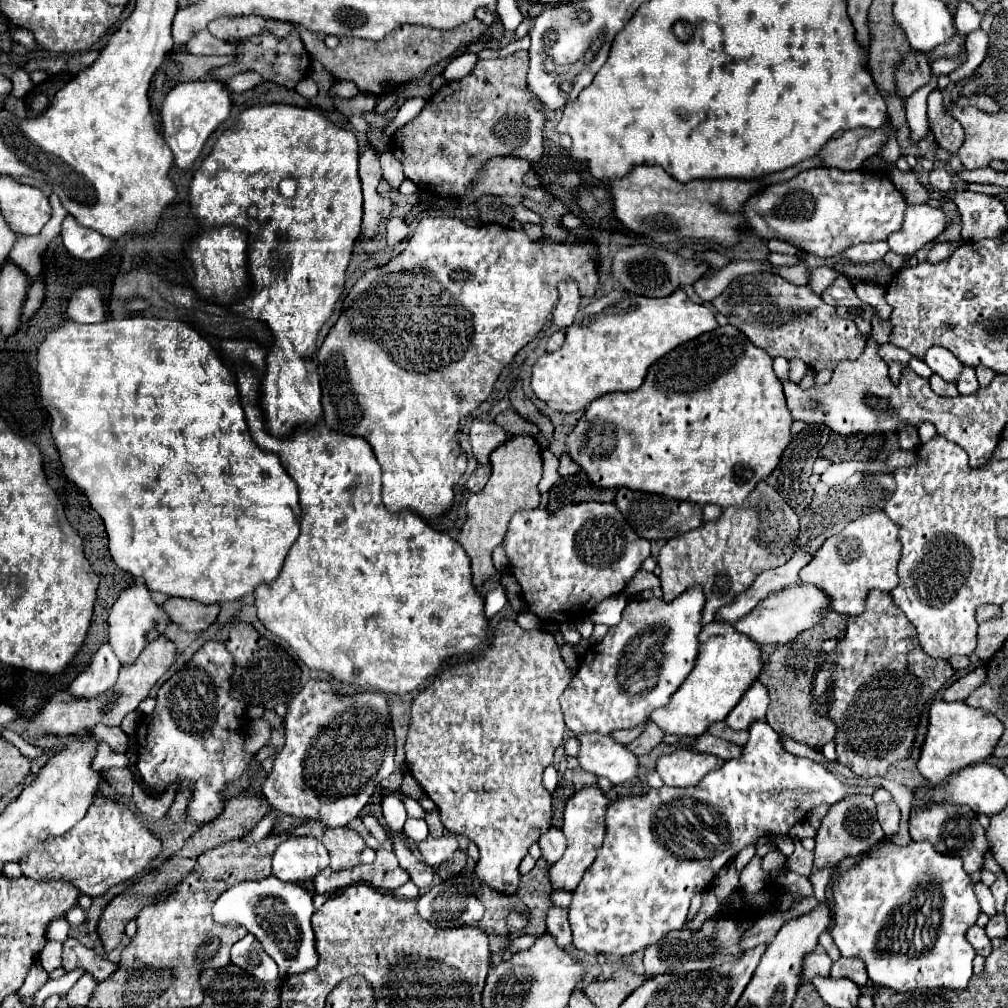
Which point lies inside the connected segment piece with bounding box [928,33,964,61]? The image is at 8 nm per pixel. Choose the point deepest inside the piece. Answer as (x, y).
(953, 47)

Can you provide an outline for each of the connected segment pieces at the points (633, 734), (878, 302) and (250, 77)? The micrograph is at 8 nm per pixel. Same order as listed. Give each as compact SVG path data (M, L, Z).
M638 725L638 727L628 729L628 731L616 731L616 733L612 733L612 739L616 739L622 745L628 745L630 741L634 741L642 733L642 729L644 729L644 725Z
M862 281L862 283L856 283L854 285L854 291L856 291L856 295L858 295L858 299L860 301L864 301L864 303L870 303L876 311L878 311L878 315L882 317L882 319L888 319L888 315L890 315L890 305L886 305L886 301L884 301L884 293L886 293L886 289L884 287L880 287L880 285L876 285L876 283L866 283L866 281Z
M238 73L238 75L234 75L234 77L230 77L230 79L226 81L228 89L234 91L234 93L248 91L248 89L252 89L252 87L256 87L256 85L260 85L260 83L262 83L262 79L260 79L256 73Z

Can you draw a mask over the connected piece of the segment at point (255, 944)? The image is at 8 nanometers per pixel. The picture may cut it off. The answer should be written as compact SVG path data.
M250 933L244 939L240 939L238 943L234 943L230 955L232 955L234 965L248 969L248 973L252 973L254 977L260 977L260 981L264 981L264 983L272 983L272 981L280 979L278 965L262 949L260 941Z

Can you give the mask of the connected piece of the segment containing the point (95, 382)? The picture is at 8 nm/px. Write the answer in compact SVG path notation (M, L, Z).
M132 315L124 321L102 321L96 325L80 325L66 321L60 329L50 333L38 347L38 377L42 403L52 419L52 437L64 465L64 473L86 491L92 507L100 507L100 517L110 539L110 555L114 563L134 577L142 577L150 591L160 591L168 597L194 599L204 605L238 601L252 593L262 583L272 583L284 565L284 559L300 533L298 519L302 515L298 487L282 469L276 455L262 451L250 437L244 409L236 387L236 377L222 363L212 345L198 335L190 325L168 319L146 319Z

